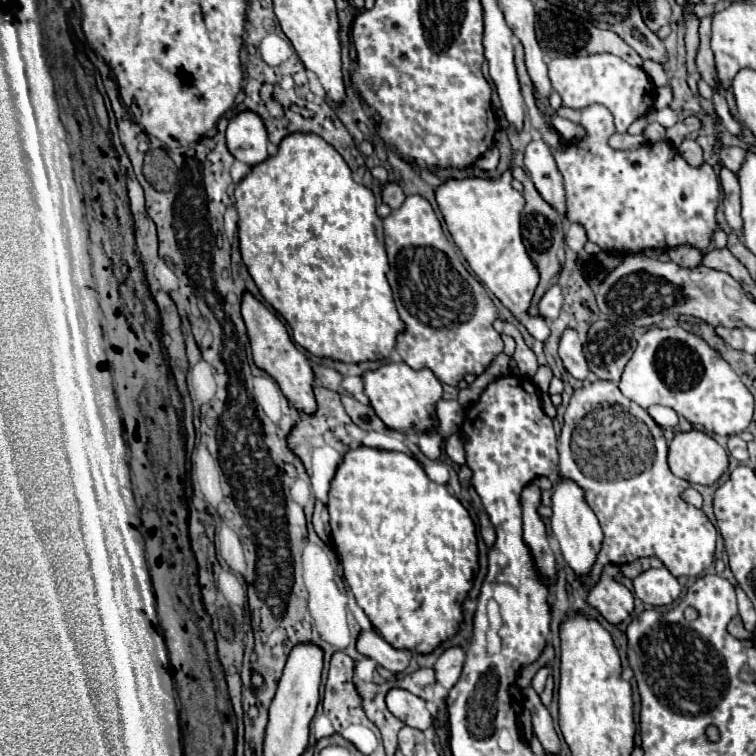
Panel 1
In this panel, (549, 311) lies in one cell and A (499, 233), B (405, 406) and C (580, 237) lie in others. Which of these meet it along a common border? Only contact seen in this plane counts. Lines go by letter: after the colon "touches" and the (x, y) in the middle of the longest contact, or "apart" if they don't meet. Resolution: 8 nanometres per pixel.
A: touches (542, 317)
B: apart
C: apart

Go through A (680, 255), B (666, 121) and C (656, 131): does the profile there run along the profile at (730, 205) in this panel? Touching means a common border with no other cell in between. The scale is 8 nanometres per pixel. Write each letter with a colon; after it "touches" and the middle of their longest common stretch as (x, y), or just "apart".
A: apart
B: apart
C: apart

